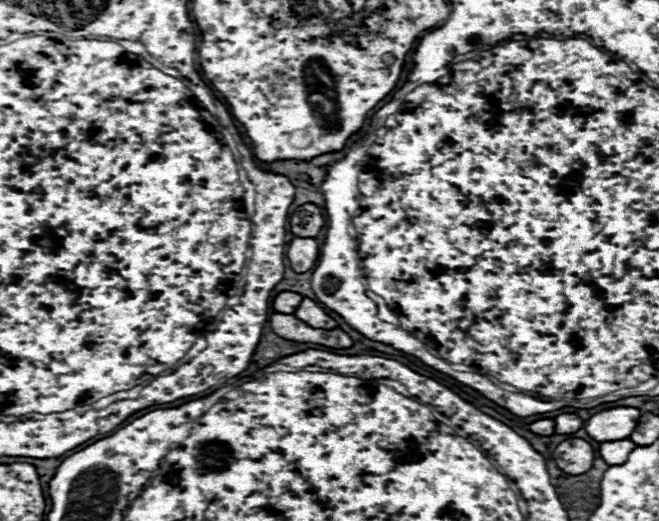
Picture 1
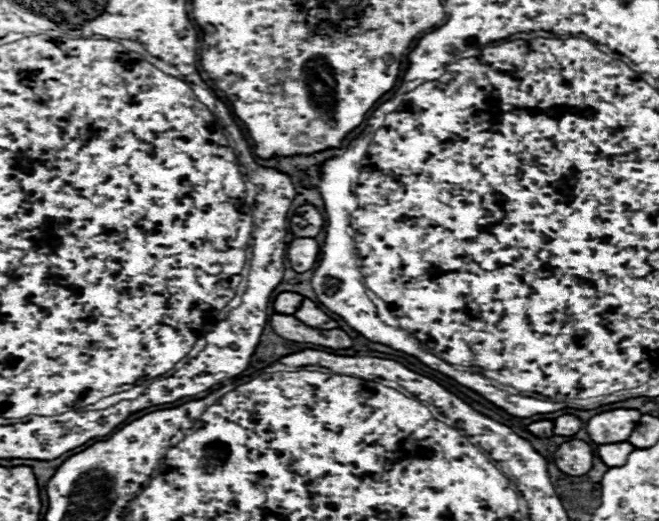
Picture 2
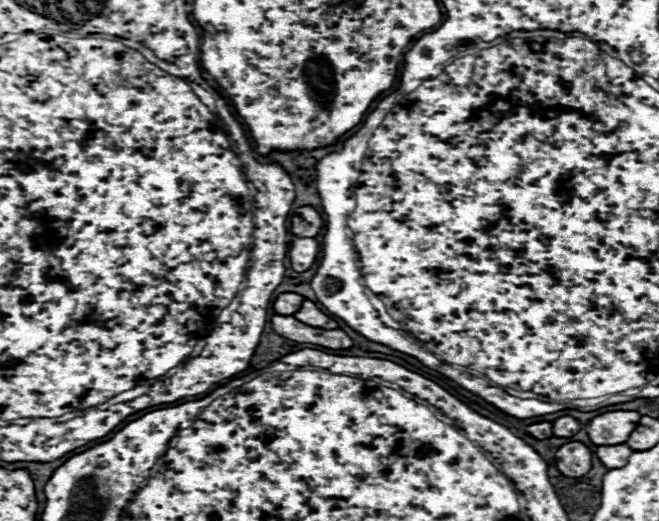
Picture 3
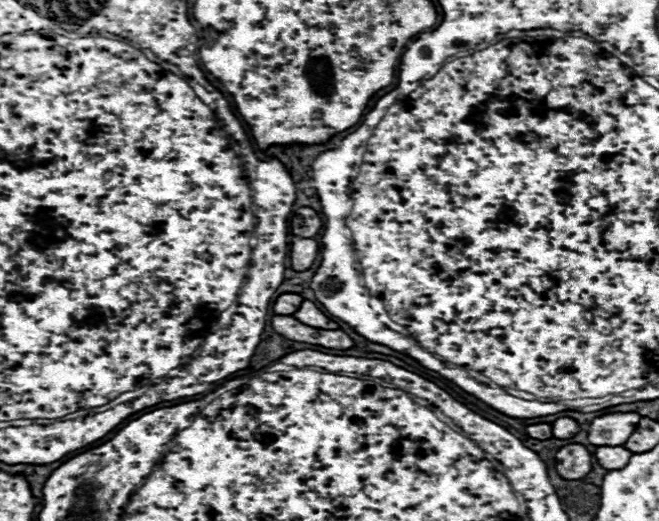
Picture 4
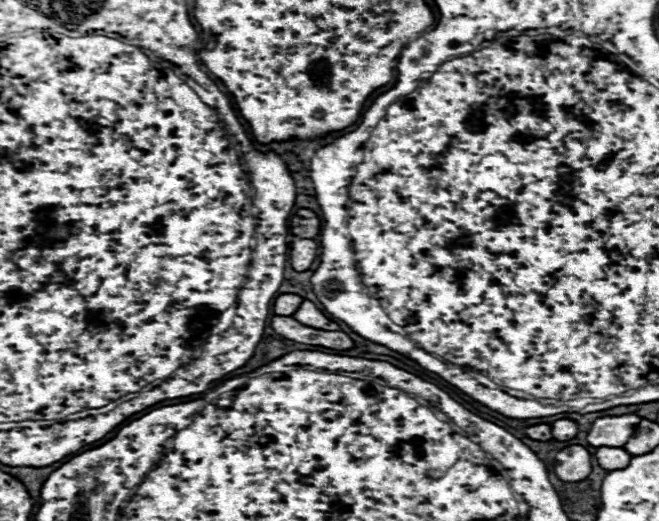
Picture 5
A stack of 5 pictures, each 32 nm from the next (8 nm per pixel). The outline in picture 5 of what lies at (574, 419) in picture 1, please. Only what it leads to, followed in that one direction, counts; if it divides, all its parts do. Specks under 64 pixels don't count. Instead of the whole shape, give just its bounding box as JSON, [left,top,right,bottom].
[552,418,578,440]

